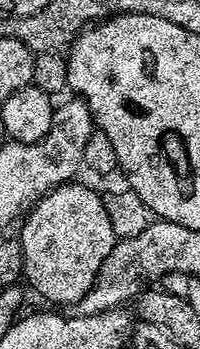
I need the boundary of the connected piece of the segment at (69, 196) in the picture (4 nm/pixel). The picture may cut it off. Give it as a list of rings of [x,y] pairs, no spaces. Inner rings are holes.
[[[71,181],[62,184],[60,187],[54,188],[53,191],[46,192],[38,202],[29,208],[28,214],[25,216],[26,224],[22,227],[22,235],[20,234],[20,242],[22,244],[22,252],[24,253],[24,269],[22,274],[25,282],[30,282],[30,287],[42,299],[47,299],[50,303],[70,303],[76,305],[86,294],[94,287],[94,282],[98,276],[98,271],[104,265],[104,261],[108,257],[108,253],[112,253],[115,245],[115,237],[112,233],[112,225],[108,221],[108,213],[104,209],[104,198],[101,194],[97,195],[90,187],[85,187],[79,181]]]

